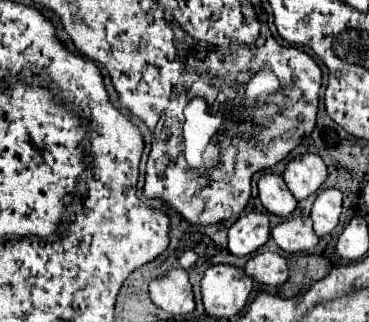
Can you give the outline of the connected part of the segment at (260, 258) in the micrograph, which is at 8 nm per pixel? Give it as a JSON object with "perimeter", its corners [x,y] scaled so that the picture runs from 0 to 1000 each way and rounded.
{"perimeter":[[[702,783],[669,807],[664,845],[696,863],[707,882],[762,888],[778,870],[778,814],[745,783]]]}

